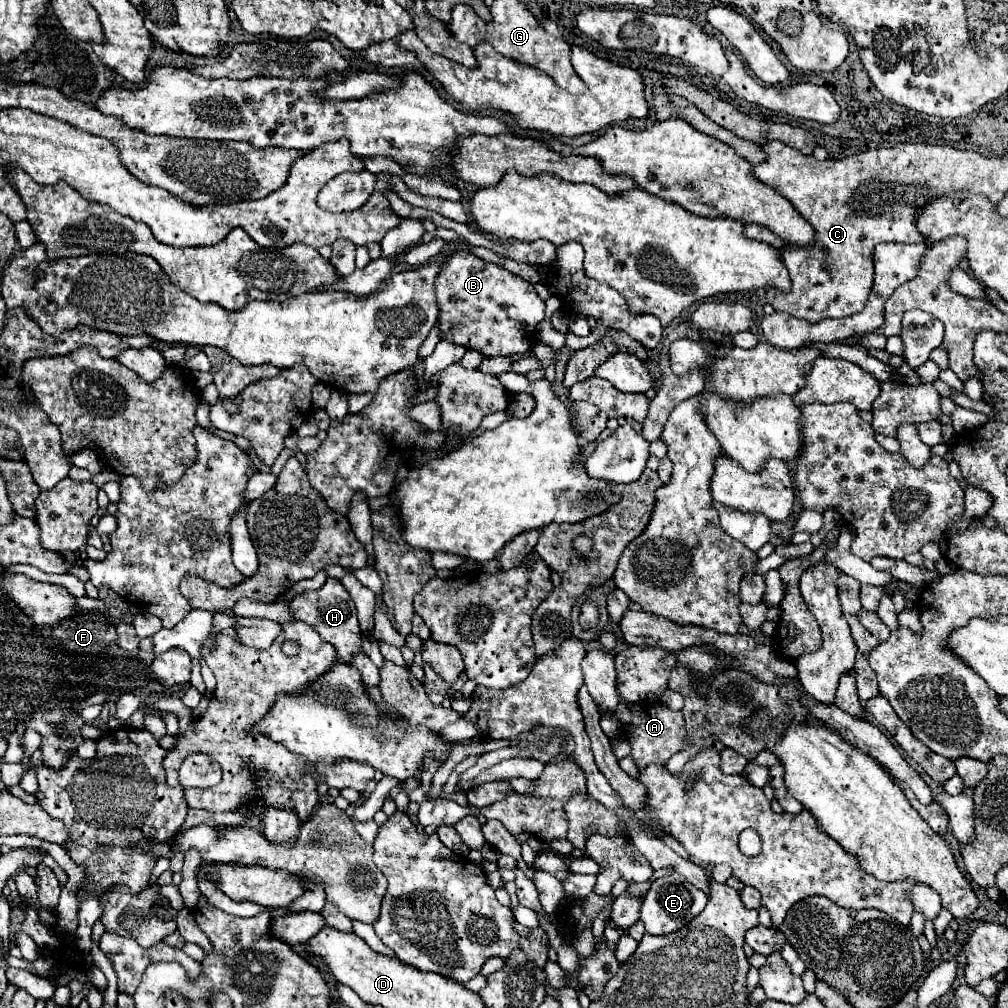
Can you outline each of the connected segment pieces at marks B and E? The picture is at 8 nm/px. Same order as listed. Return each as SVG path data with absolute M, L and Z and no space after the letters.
M458 251L444 261L440 273L440 339L468 349L476 349L484 357L524 355L530 351L534 331L544 319L544 301L538 297L534 285L522 277L506 271L500 265Z
M670 873L670 875L664 875L664 877L652 881L652 887L648 889L648 893L642 899L640 919L644 921L646 933L650 933L650 935L672 933L672 931L678 931L682 925L686 925L690 919L694 919L706 907L706 901L708 901L708 897L700 889L692 887L678 873Z

